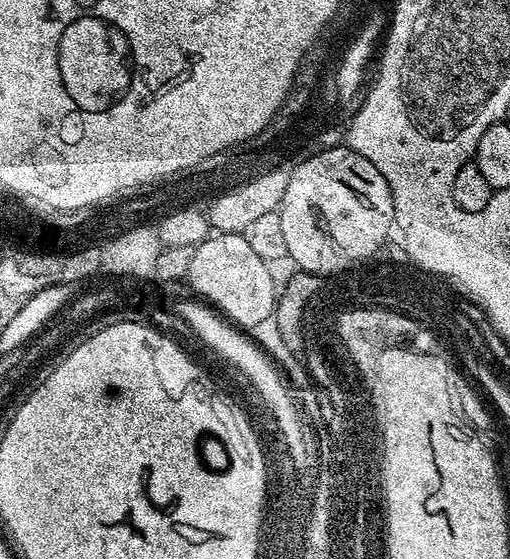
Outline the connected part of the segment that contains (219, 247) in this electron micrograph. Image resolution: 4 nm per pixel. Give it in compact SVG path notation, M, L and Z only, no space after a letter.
M217 233L198 244L191 259L187 283L198 293L194 293L198 298L220 310L234 326L249 330L274 316L278 294L273 290L266 262L255 255L251 243L247 243L240 233Z

